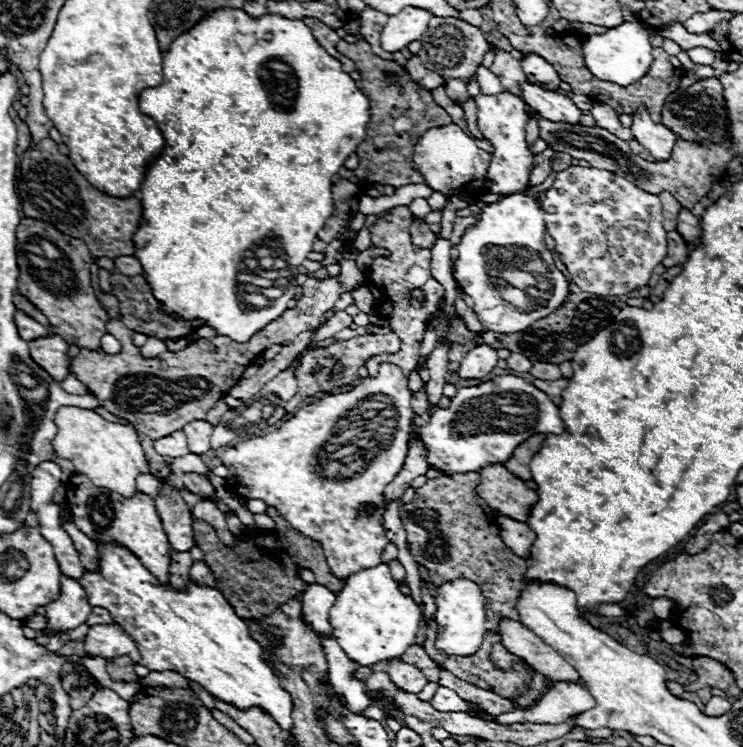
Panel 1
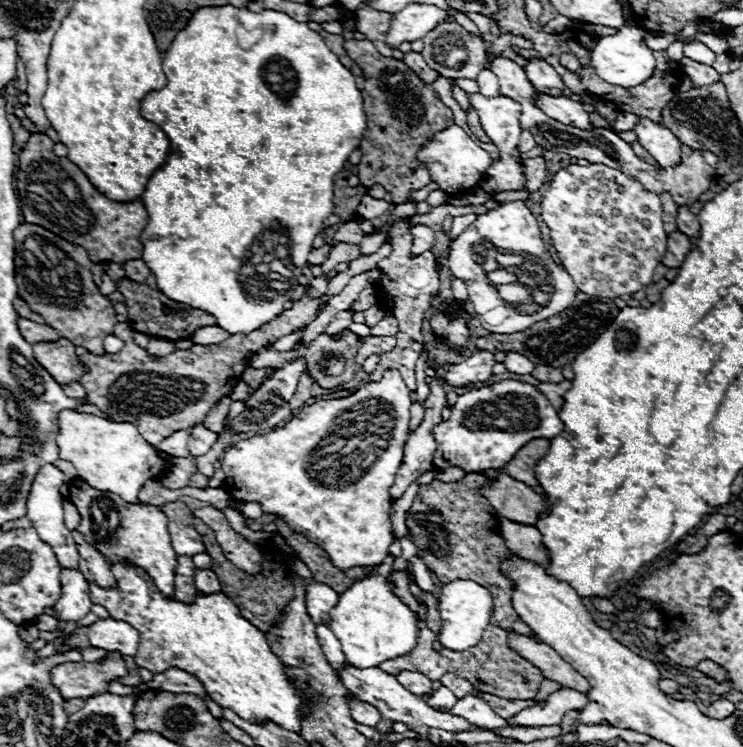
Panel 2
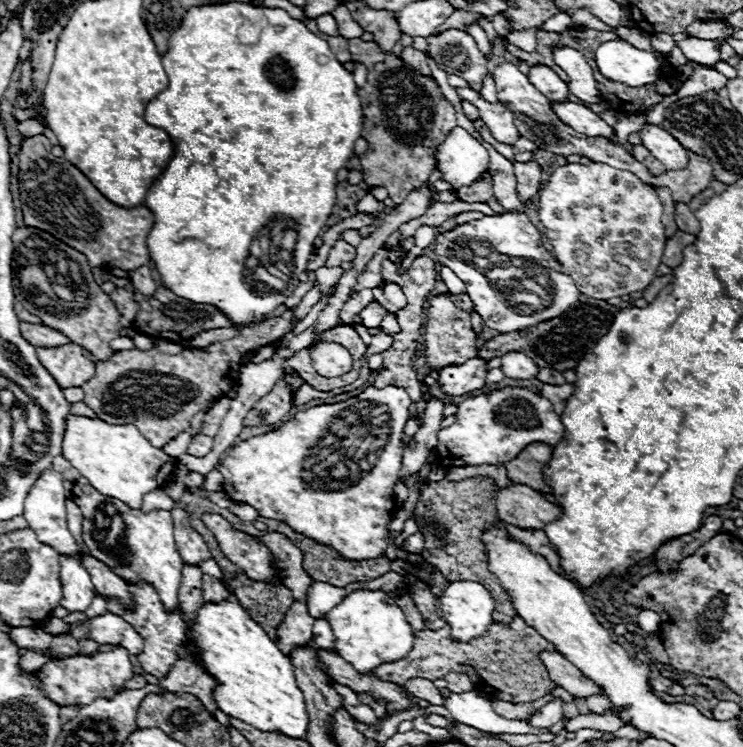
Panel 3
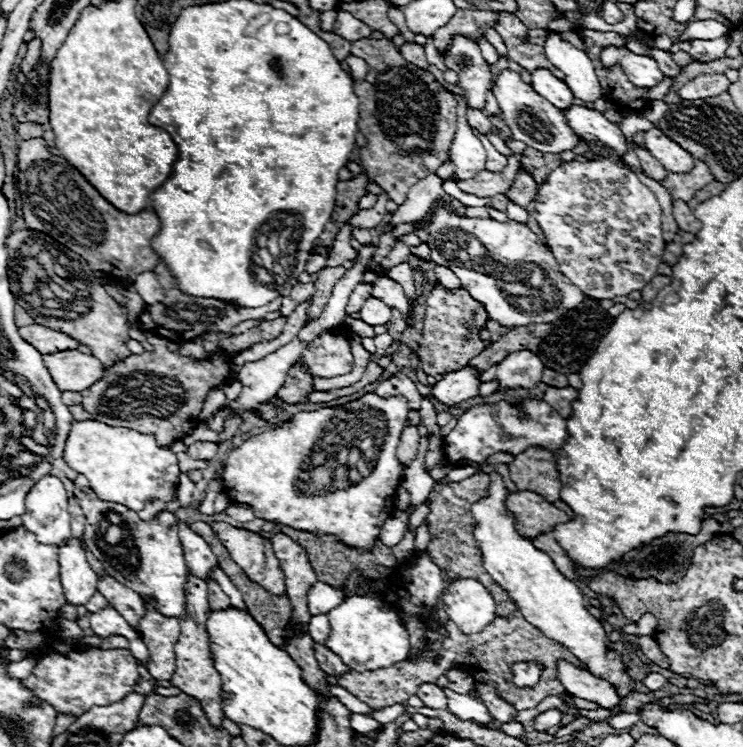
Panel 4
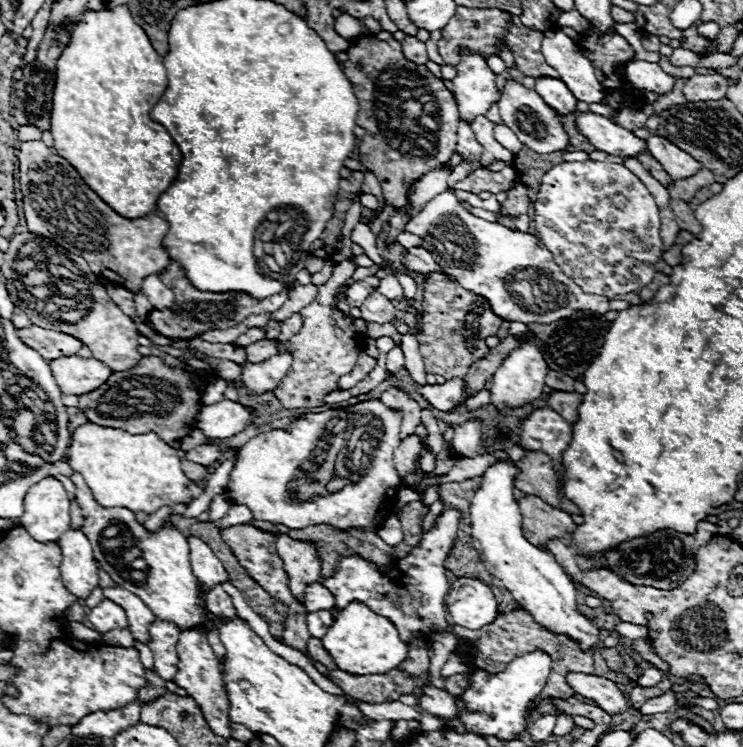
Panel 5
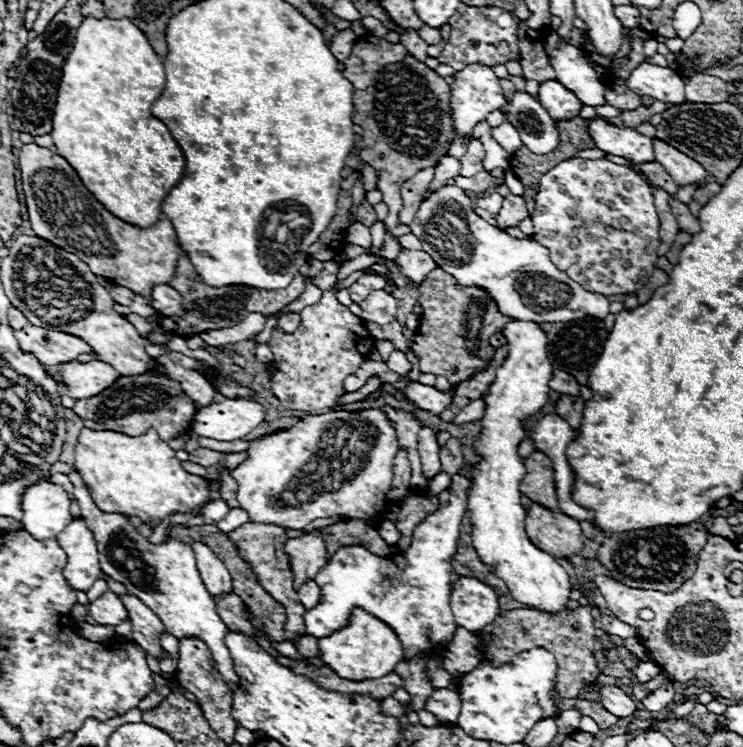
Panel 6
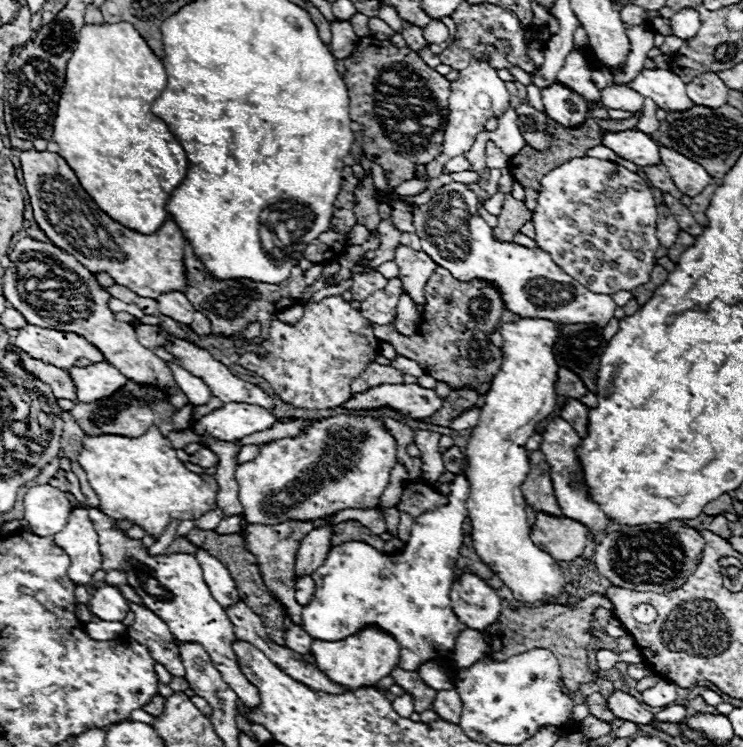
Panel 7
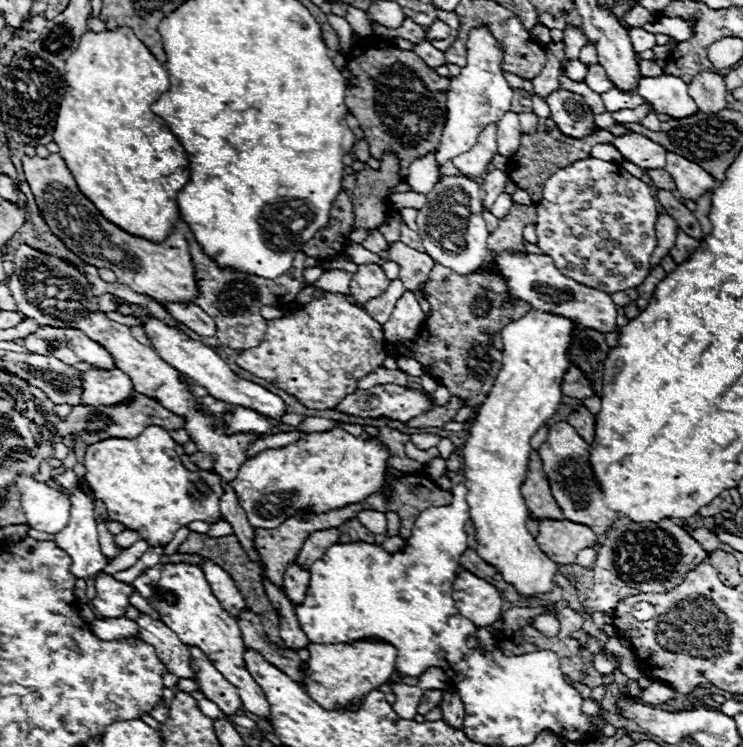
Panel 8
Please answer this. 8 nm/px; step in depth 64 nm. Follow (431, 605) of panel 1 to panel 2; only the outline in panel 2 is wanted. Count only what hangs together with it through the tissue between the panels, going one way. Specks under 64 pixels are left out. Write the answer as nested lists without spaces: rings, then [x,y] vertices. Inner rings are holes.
[[[415,555],[409,559],[411,565],[410,569],[415,576],[417,585],[426,592],[432,592],[434,589],[434,582],[431,578],[431,571],[420,560],[420,557]]]

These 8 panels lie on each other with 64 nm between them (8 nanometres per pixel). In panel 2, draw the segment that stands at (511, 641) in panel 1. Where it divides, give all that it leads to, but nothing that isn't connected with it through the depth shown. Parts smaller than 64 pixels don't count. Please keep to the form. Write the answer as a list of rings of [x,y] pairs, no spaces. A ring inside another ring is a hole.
[[[508,630],[508,640],[510,640],[510,648],[514,648],[522,658],[528,658],[536,668],[540,668],[548,680],[554,680],[558,684],[564,684],[580,692],[590,690],[588,680],[580,676],[568,662],[564,662],[558,656],[558,652],[554,652],[548,644],[538,642],[530,636],[518,636],[512,630]]]

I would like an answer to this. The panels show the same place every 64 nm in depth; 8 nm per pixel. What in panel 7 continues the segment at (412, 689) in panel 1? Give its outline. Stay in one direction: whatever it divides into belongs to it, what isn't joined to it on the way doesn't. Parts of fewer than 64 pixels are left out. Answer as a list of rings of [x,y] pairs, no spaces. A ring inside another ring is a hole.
[[[438,690],[436,700],[432,704],[432,710],[446,722],[458,724],[462,714],[462,702],[456,690]]]

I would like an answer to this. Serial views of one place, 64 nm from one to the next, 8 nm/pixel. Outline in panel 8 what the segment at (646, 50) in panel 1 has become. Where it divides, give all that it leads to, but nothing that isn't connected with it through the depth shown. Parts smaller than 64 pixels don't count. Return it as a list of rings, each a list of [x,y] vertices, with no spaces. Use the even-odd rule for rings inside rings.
[[[642,76],[636,92],[644,96],[656,112],[664,112],[672,118],[684,118],[698,112],[698,106],[688,96],[688,86],[678,76]]]

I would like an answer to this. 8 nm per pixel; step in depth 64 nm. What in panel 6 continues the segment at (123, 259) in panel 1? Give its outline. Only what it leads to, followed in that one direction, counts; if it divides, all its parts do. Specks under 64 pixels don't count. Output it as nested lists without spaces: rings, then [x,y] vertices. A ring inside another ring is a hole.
[[[154,286],[152,288],[152,306],[164,314],[164,316],[172,316],[172,314],[184,314],[182,302],[180,302],[180,294],[170,288],[170,286]]]

